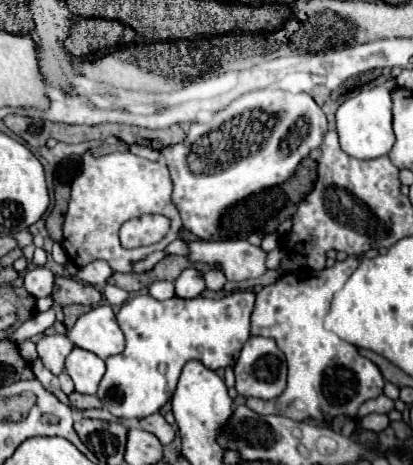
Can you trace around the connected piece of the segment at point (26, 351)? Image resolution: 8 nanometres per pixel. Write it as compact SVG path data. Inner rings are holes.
M24 341L24 343L20 343L20 345L18 345L18 349L20 349L20 355L22 355L28 363L32 363L32 361L36 361L36 359L38 359L36 345L34 345L32 341Z

